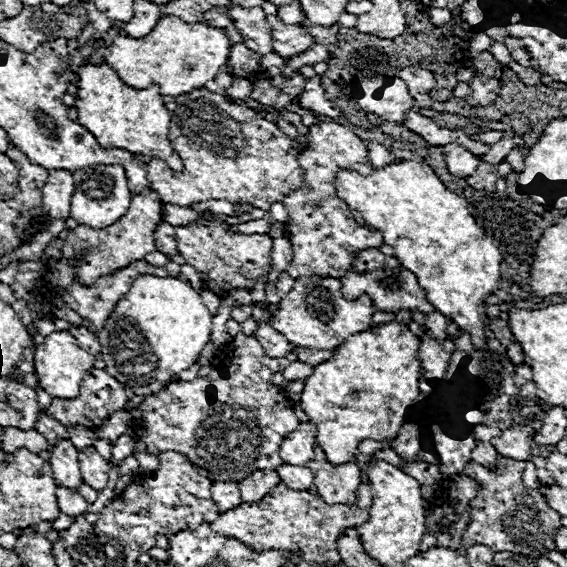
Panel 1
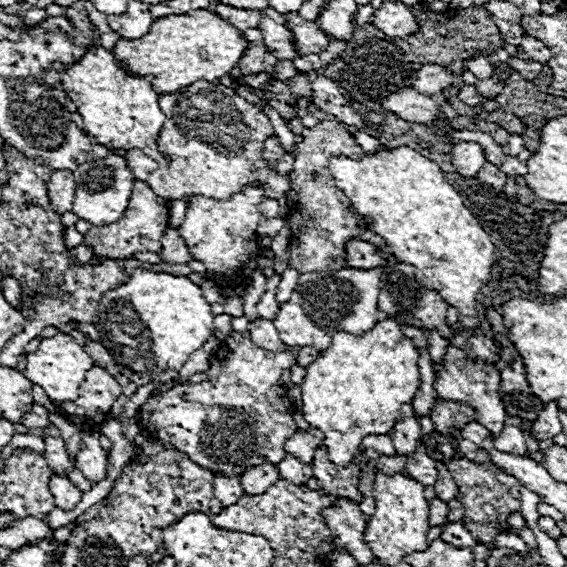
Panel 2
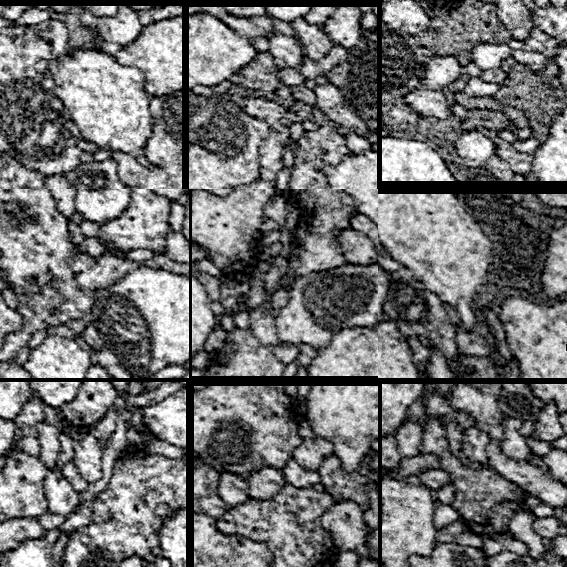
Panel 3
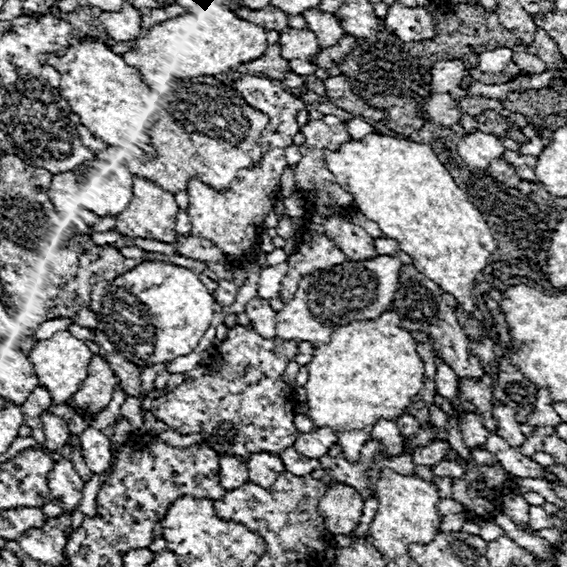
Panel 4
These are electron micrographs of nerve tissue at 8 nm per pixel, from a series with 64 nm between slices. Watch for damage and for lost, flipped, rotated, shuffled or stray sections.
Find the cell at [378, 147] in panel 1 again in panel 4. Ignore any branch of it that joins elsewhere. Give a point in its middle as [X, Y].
[358, 129]

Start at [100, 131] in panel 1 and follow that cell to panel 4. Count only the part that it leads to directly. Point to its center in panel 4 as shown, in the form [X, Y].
[113, 104]

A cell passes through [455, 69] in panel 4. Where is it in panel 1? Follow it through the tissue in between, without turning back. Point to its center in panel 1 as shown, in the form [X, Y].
[421, 80]

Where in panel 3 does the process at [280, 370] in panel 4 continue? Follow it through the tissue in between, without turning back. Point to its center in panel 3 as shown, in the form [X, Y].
[243, 421]

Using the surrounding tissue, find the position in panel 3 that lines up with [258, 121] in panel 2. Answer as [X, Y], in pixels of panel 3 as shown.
[256, 127]

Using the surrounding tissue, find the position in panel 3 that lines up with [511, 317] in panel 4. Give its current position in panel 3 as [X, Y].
[508, 327]

